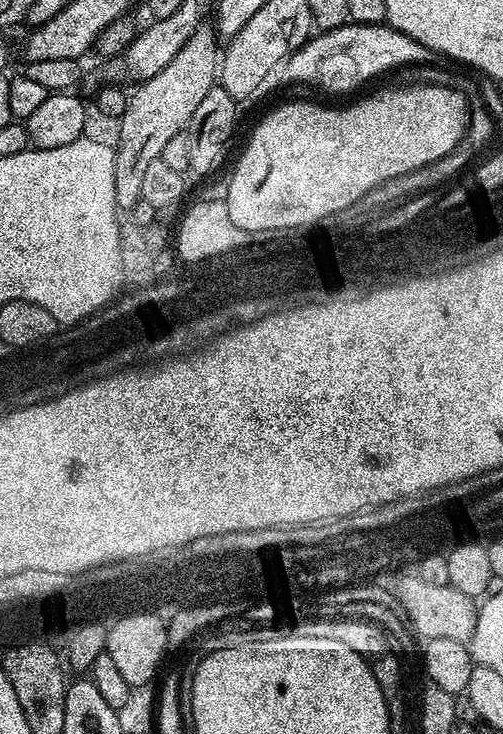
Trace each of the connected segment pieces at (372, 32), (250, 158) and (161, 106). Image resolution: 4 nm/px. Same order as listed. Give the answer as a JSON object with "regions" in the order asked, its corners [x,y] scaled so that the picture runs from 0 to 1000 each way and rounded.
{"regions":[[[[694,30],[614,50],[600,64],[545,84],[495,135],[513,139],[553,120],[581,114],[616,114],[660,128],[684,128],[767,97],[773,99],[799,89],[857,86],[861,79],[859,67],[839,63],[779,34]]],[[[807,116],[777,117],[763,120],[757,125],[748,125],[742,131],[732,131],[726,136],[716,136],[710,142],[692,142],[686,147],[650,147],[644,142],[618,142],[612,136],[581,136],[575,142],[557,142],[551,147],[541,147],[509,169],[509,176],[501,180],[501,187],[493,191],[493,198],[485,202],[485,208],[477,213],[477,219],[469,223],[469,230],[461,234],[461,247],[453,251],[453,267],[449,277],[457,286],[457,298],[465,308],[481,308],[481,313],[521,315],[521,313],[596,313],[606,308],[628,308],[634,300],[644,300],[650,294],[660,294],[666,289],[684,289],[692,282],[708,281],[714,272],[730,260],[750,256],[759,248],[775,243],[791,243],[809,234],[821,234],[833,229],[845,229],[855,221],[895,210],[915,198],[934,173],[934,136],[932,132],[913,127],[911,123],[891,121],[875,116]]],[[[419,31],[392,35],[386,46],[370,52],[362,68],[346,74],[330,90],[306,106],[272,113],[254,131],[250,153],[239,159],[241,185],[227,200],[231,230],[227,232],[227,263],[231,279],[239,286],[260,286],[278,274],[286,233],[298,221],[316,218],[330,193],[346,183],[368,178],[386,161],[386,150],[410,134],[410,127],[433,114],[433,89],[441,80],[439,67],[429,67],[433,45]]]]}

